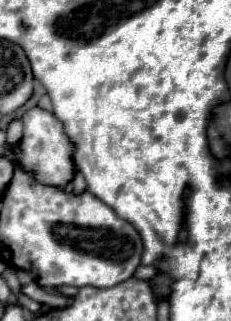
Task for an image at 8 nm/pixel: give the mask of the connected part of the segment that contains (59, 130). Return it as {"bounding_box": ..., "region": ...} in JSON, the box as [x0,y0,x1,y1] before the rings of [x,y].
{"bounding_box":[21,107,73,187],"region":[[[31,107],[23,113],[23,137],[21,137],[21,149],[23,157],[21,163],[35,173],[35,179],[41,183],[53,183],[57,187],[65,187],[67,181],[73,177],[73,145],[69,137],[63,133],[63,125],[45,109]]]}

